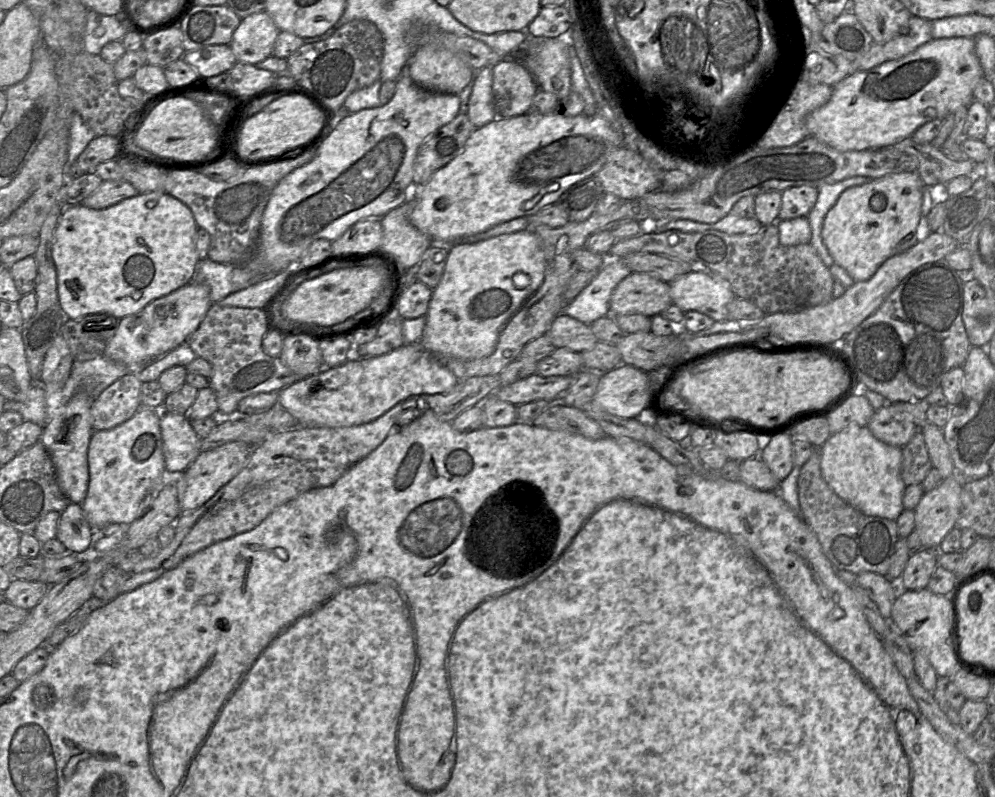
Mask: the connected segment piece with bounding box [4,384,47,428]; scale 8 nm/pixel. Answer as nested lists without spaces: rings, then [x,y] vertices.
[[[33,384],[23,402],[8,401],[4,403],[4,411],[19,413],[24,421],[33,422],[41,427],[47,424],[45,389],[41,384]]]

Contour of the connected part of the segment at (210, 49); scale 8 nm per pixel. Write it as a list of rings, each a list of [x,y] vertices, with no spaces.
[[[226,44],[207,45],[198,50],[185,52],[182,59],[204,78],[226,72],[237,62],[230,45]]]

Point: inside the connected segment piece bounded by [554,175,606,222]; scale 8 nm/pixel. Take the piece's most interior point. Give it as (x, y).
(580, 200)

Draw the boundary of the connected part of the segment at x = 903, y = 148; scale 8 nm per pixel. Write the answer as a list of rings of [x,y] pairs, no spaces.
[[[908,137],[892,146],[887,146],[887,147],[893,147],[894,149],[896,149],[897,151],[899,151],[901,153],[908,154],[908,155],[911,155],[911,156],[914,156],[917,158],[918,173],[919,173],[920,177],[922,178],[926,187],[929,188],[929,190],[930,190],[930,194],[931,194],[932,200],[933,200],[933,205],[935,204],[935,201],[945,201],[945,203],[946,203],[946,200],[948,198],[950,198],[951,196],[948,196],[946,194],[945,185],[947,185],[950,181],[952,181],[953,179],[955,179],[959,176],[969,176],[970,173],[976,168],[976,165],[977,165],[976,162],[974,162],[973,160],[970,160],[970,159],[966,159],[961,162],[950,160],[942,153],[942,151],[940,149],[934,147],[931,143],[918,144],[913,141],[912,137]]]

